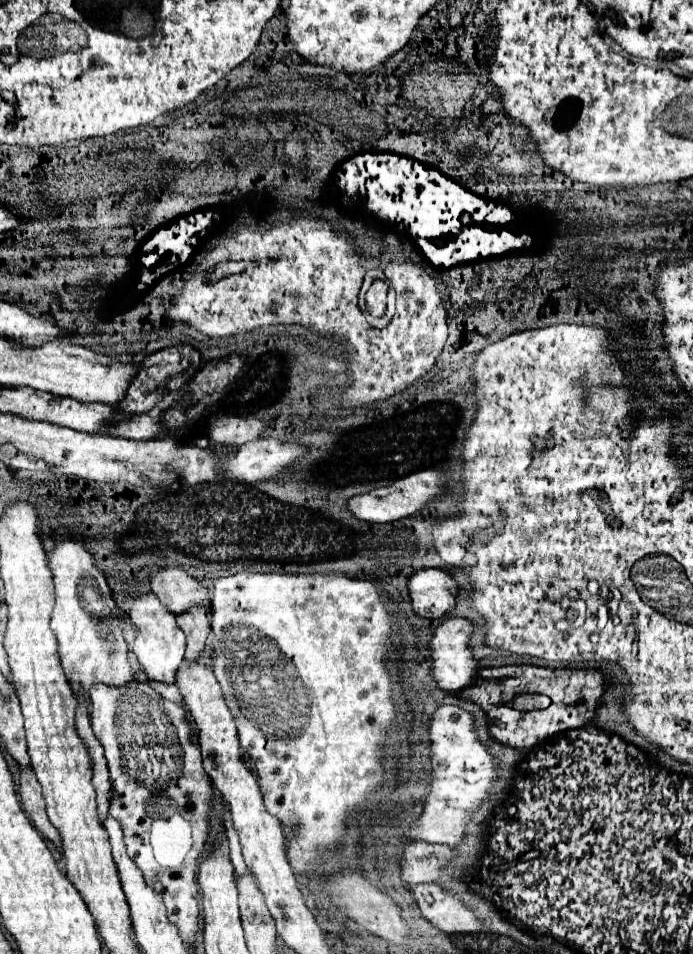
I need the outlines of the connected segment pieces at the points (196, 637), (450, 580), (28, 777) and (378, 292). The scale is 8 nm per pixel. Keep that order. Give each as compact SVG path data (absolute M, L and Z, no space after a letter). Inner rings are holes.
M190 607L188 611L176 615L178 627L186 635L186 659L196 661L202 653L206 639L210 635L210 621L208 621L208 609L204 607Z
M418 569L410 577L410 597L420 617L444 619L456 609L458 585L450 571Z
M22 767L20 775L18 775L18 797L22 801L22 809L24 813L32 819L34 827L46 837L50 839L56 847L60 847L60 835L56 833L56 829L52 827L52 823L48 821L46 813L44 813L44 801L42 801L42 789L40 783L34 775L34 771L30 767Z
M376 279L370 287L370 291L366 293L366 305L368 305L368 311L374 315L374 317L382 317L384 311L386 311L386 283Z

